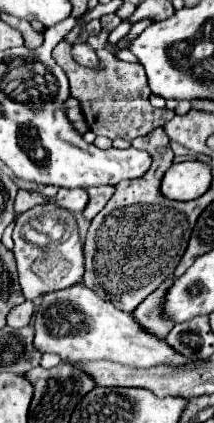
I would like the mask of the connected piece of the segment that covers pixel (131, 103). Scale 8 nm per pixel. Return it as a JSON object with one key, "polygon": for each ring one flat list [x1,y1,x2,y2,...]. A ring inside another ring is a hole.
{"polygon":[[102,30,98,36,91,35,88,37,88,43,93,48,97,48,99,65,95,69,89,69,89,67,75,63,71,53,69,53,71,45,67,41,61,41,53,49,53,59,67,73,69,85,71,85,71,95,81,101,81,109,83,109,83,115,85,115,91,131,95,135,105,135,109,139,121,137,121,139,133,141,135,137,145,137,153,129,163,127,167,121,173,119,175,111,151,107,151,103,149,103,151,91,149,91,149,85,147,85,143,65,121,61,113,53,109,53,105,48,108,35,108,31]]}

